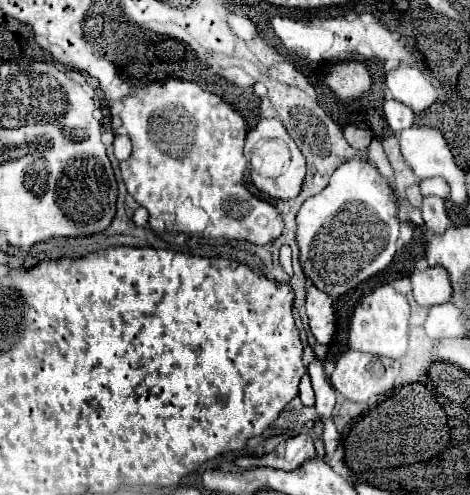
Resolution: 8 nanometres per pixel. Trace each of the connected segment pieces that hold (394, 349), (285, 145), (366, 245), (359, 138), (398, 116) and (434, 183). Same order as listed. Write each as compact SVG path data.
M380 286L372 294L364 296L354 308L348 332L348 348L358 352L368 352L374 356L400 358L408 348L408 318L410 306L404 294L396 292L392 286Z
M260 120L254 130L246 136L246 158L250 162L252 184L274 200L296 198L306 174L306 160L294 140L288 136L280 120Z
M344 160L330 176L326 188L308 198L296 214L296 246L300 250L300 266L306 278L322 292L330 296L342 296L356 288L366 278L382 272L396 254L398 238L398 204L388 182L380 176L376 166L368 160Z
M346 126L346 128L344 128L344 136L346 136L348 144L350 144L354 150L366 150L368 144L372 142L372 132L370 132L370 130L356 128L356 126Z
M392 98L384 100L382 116L384 116L386 124L388 124L388 130L394 132L394 134L404 130L404 128L410 128L414 124L414 112L408 106L404 106L404 104L400 104L400 102L392 100Z
M426 178L420 182L422 196L438 196L438 198L448 198L450 188L444 178Z

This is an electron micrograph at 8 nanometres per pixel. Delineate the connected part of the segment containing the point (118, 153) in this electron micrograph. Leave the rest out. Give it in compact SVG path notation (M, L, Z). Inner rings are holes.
M116 134L116 138L114 138L114 156L118 160L126 160L130 156L130 152L132 152L132 144L130 144L128 136L126 134Z

